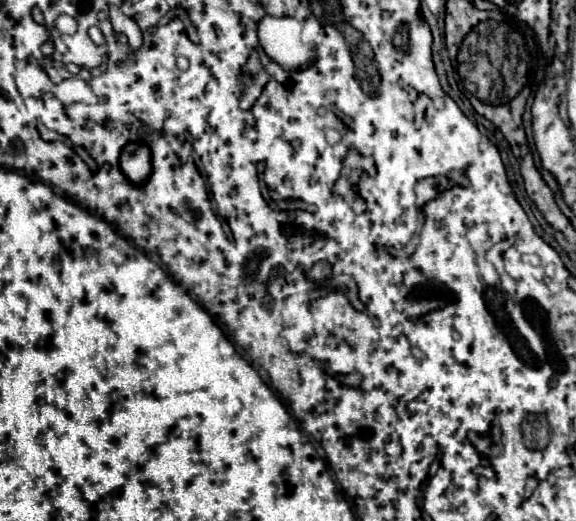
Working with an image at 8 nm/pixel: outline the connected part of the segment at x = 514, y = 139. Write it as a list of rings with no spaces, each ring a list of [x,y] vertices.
[[[519,92],[511,102],[501,104],[501,106],[483,104],[473,94],[467,94],[467,96],[469,96],[473,108],[479,114],[483,114],[487,120],[491,120],[505,134],[509,144],[515,146],[515,150],[517,150],[517,146],[521,148],[521,144],[527,144],[523,122],[521,122],[521,114],[523,114],[523,108],[525,108],[525,98],[527,98],[525,92]]]

